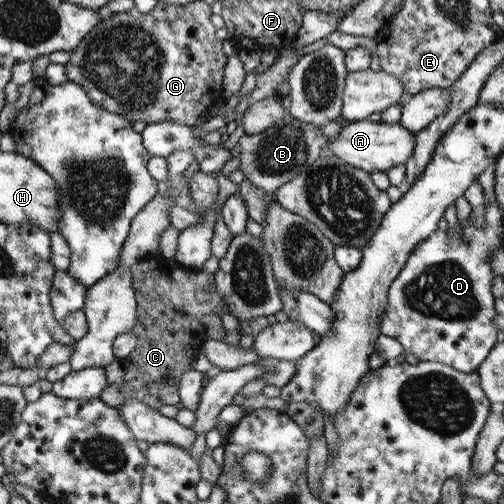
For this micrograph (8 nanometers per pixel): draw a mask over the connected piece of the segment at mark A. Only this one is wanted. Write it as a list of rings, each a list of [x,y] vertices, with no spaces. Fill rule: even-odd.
[[[349,121],[341,126],[341,131],[333,138],[329,138],[328,148],[332,150],[338,160],[341,159],[351,168],[363,170],[369,174],[386,173],[387,169],[404,162],[412,155],[414,133],[397,123],[383,123],[367,121]]]

